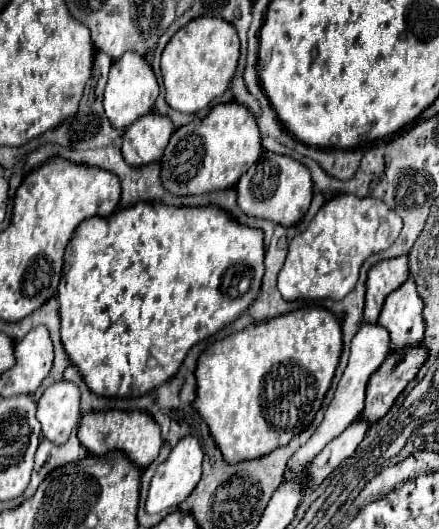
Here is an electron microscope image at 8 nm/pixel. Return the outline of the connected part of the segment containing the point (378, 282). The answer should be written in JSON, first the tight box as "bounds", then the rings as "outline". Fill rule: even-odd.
{"bounds":[365,257,409,323],"outline":[[[393,257],[379,261],[367,273],[367,295],[365,295],[365,321],[377,323],[385,297],[401,287],[409,279],[407,257]]]}

